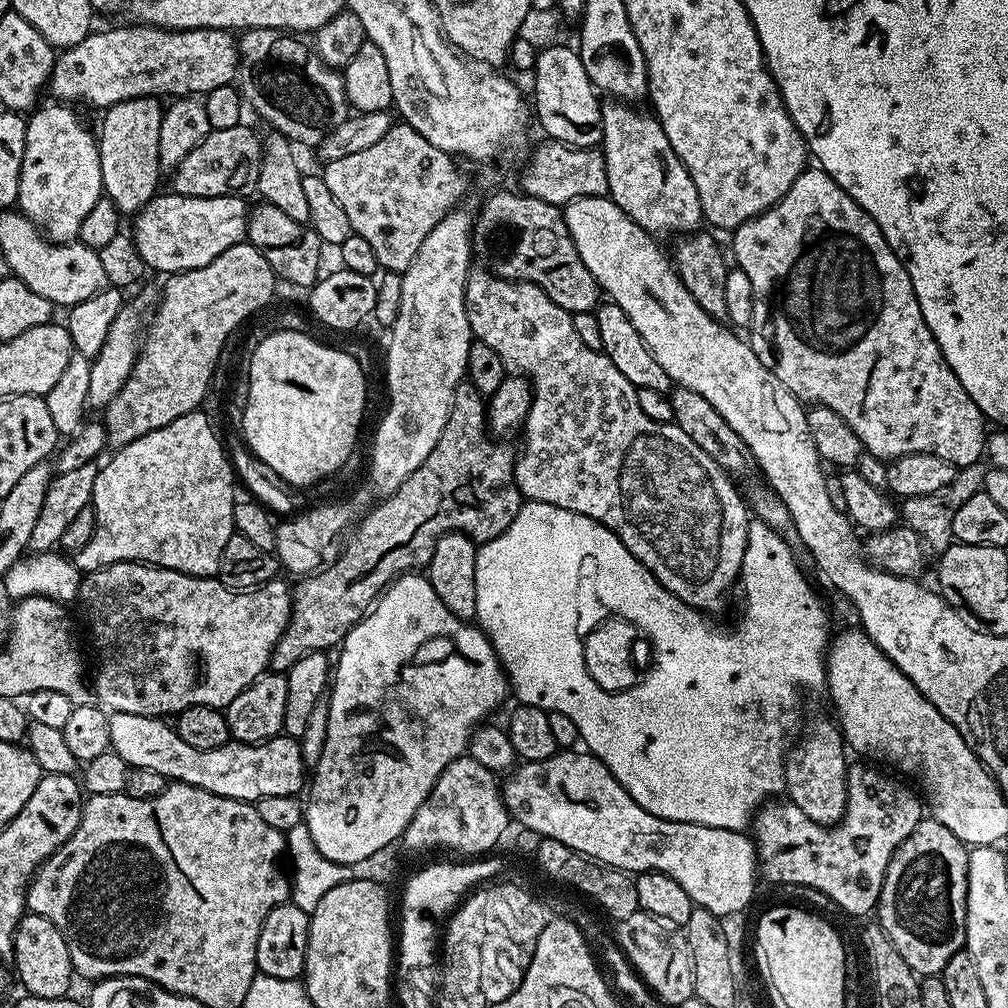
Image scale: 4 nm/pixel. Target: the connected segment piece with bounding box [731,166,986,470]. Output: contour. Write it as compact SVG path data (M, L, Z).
M819 166L805 167L798 178L794 178L794 186L790 186L787 194L777 202L772 208L768 208L761 216L756 216L753 220L748 220L731 233L732 252L736 255L735 267L740 268L746 278L750 278L750 286L754 286L754 318L750 329L750 343L754 354L776 377L786 390L793 392L797 400L807 402L809 405L825 404L830 406L837 414L842 414L846 418L846 423L850 425L850 430L858 434L858 438L864 443L864 451L870 455L877 456L878 459L891 462L902 458L906 454L934 454L938 458L953 464L958 470L981 463L986 452L986 417L978 410L974 398L966 394L962 382L950 370L930 326L926 326L926 318L922 318L922 310L918 306L918 298L914 294L914 286L910 282L910 274L906 274L904 264L894 254L890 242L882 234L878 222L830 178L824 169Z

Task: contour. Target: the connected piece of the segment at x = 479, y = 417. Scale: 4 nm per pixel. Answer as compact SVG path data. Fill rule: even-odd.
M461 382L452 399L452 409L442 430L442 438L438 438L426 462L422 462L422 466L418 466L418 470L414 470L414 474L410 474L410 478L406 478L406 482L402 482L402 486L398 486L398 490L385 499L388 500L385 504L378 505L361 522L356 533L353 531L347 537L346 547L333 564L303 577L297 583L300 585L292 588L290 622L284 637L272 651L271 671L286 674L298 658L306 658L306 654L311 652L332 650L343 644L350 629L368 615L372 605L380 599L380 593L393 580L413 570L427 569L436 544L445 532L462 532L477 542L493 540L505 532L519 514L522 503L520 488L516 485L517 453L514 448L512 452L508 444L511 443L497 442L486 434L485 397L473 384Z

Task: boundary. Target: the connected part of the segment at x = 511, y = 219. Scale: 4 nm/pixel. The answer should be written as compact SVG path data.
M513 190L513 192L496 192L484 205L479 205L478 215L475 217L475 224L472 228L472 255L478 261L481 260L483 267L489 272L493 272L495 276L500 276L504 280L519 280L526 284L533 284L543 290L549 298L552 299L558 306L562 306L562 310L566 310L570 313L578 312L591 312L601 303L602 293L600 290L600 283L592 277L590 270L586 270L586 266L582 262L582 258L578 254L578 250L574 246L574 238L570 234L570 230L566 226L564 221L564 213L557 205L550 202L542 202L538 198L533 196L526 196L519 191Z

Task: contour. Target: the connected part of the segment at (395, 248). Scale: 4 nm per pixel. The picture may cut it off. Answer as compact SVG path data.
M396 122L367 150L358 150L358 154L346 154L346 158L327 161L323 165L322 175L334 198L338 198L342 210L346 210L353 233L370 242L380 268L403 274L414 261L418 248L430 230L465 199L464 176L456 169L455 163L457 161L449 153L438 150L438 146L430 146L430 142L426 142L418 130L409 124Z

